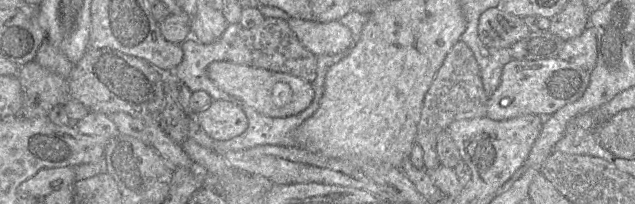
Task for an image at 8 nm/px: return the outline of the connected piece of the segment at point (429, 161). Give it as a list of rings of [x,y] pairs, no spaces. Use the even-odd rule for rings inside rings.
[[[462,41],[457,42],[445,57],[443,64],[433,79],[423,101],[421,116],[417,125],[416,143],[423,151],[424,170],[436,169],[440,163],[436,151],[437,139],[442,131],[455,120],[480,118],[486,116],[489,96],[484,90],[479,65],[472,50]]]

